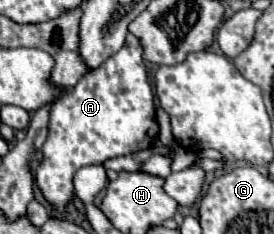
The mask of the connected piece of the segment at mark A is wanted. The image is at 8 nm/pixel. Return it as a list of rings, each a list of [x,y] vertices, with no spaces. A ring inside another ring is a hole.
[[[126,35],[124,47],[108,57],[98,69],[88,71],[74,89],[52,103],[48,137],[42,145],[44,159],[40,161],[34,179],[50,209],[66,215],[74,197],[72,179],[80,167],[98,165],[106,159],[128,155],[154,145],[158,135],[156,109],[152,87],[146,77],[142,47],[134,35]]]

